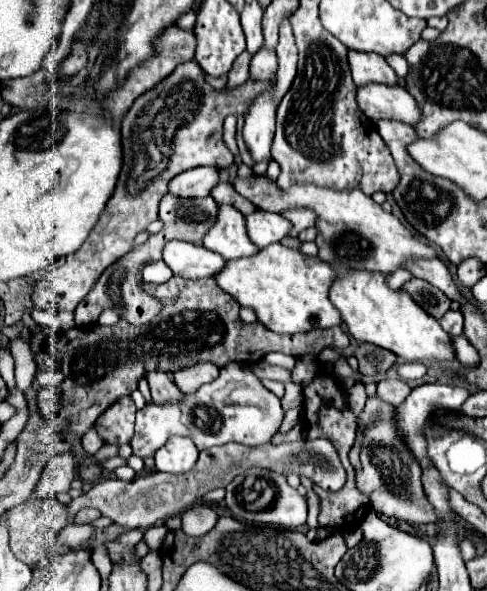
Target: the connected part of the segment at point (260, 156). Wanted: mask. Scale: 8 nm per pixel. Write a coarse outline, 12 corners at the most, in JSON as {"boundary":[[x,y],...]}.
{"boundary":[[273,87],[245,115],[243,139],[255,163],[271,161]]}

